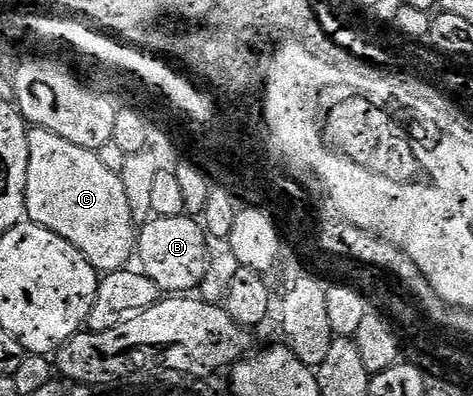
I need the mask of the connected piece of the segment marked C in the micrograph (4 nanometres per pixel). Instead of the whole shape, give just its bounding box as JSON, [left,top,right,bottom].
[24,129,138,274]

